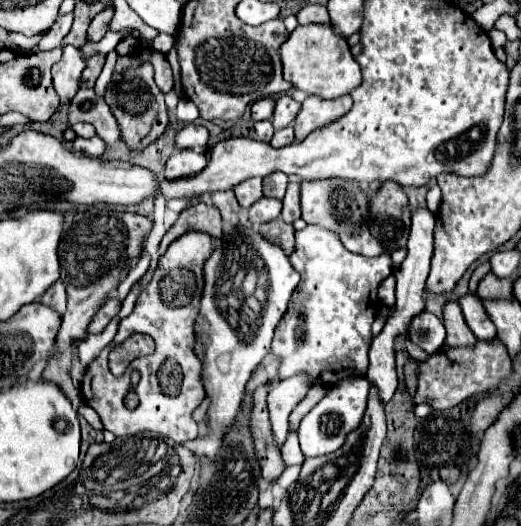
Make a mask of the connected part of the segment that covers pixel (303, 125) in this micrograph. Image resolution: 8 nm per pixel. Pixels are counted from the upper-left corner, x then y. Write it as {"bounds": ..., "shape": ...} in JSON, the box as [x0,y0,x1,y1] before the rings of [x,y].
{"bounds":[293,95,351,141],"shape":[[[315,95],[307,97],[301,105],[299,115],[293,121],[295,139],[303,141],[311,131],[321,127],[323,123],[329,123],[331,119],[345,115],[351,109],[351,103],[351,95],[343,95],[337,99],[321,99]]]}

